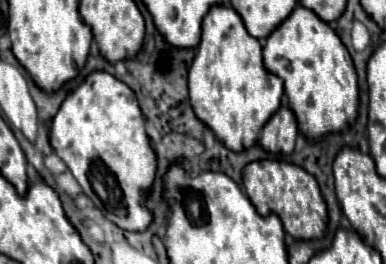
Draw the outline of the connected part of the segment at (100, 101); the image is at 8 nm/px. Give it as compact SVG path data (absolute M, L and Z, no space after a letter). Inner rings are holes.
M93 72L77 86L61 104L51 124L51 146L55 154L67 164L81 190L103 212L103 216L125 232L145 232L153 222L153 214L147 208L147 196L155 184L157 154L151 146L151 138L145 130L143 112L137 104L133 90L107 72Z

